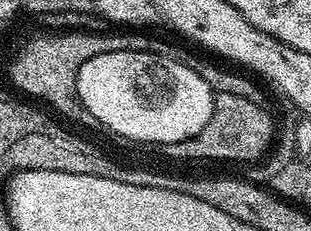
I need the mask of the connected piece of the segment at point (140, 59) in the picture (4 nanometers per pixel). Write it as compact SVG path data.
M113 52L104 53L99 57L92 57L85 64L81 65L80 71L76 75L77 93L89 113L93 113L96 124L101 128L108 127L115 135L120 135L123 139L132 139L135 143L160 143L166 145L169 143L180 143L186 139L192 139L209 122L209 117L213 113L215 104L215 95L211 87L196 73L194 66L179 62L178 58L167 58L165 56L155 55L152 52Z

